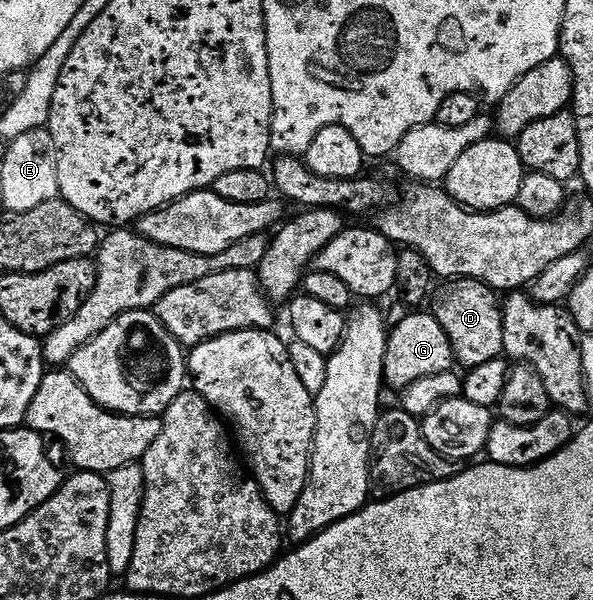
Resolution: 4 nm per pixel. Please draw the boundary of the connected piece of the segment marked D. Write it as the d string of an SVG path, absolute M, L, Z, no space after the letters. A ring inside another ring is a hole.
M458 279L445 282L432 297L431 314L443 327L450 339L453 360L469 371L488 361L501 358L504 352L505 333L502 303L491 287L477 279Z

